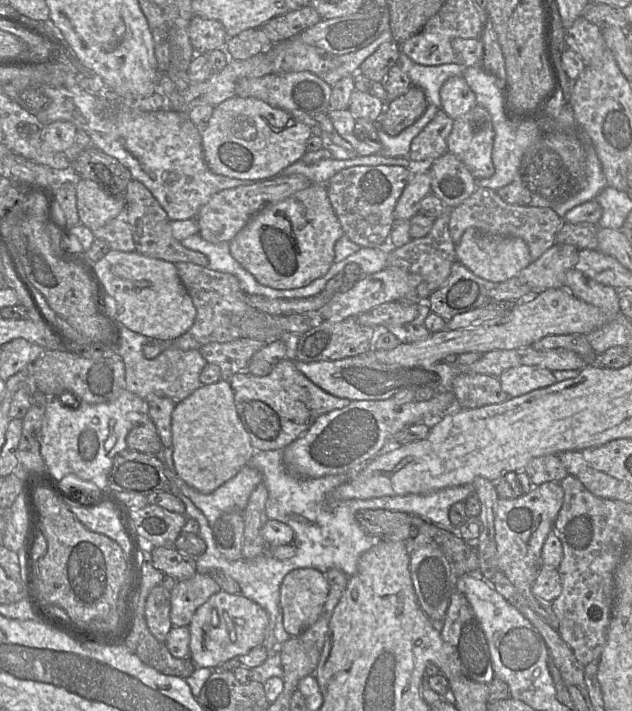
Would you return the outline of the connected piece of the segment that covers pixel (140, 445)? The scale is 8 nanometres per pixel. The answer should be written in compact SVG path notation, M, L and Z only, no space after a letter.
M140 414L139 419L133 423L126 437L126 445L131 450L150 455L155 455L161 450L161 438L148 414Z

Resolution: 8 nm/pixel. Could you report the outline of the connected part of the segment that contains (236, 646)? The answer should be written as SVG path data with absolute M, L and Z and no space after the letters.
M219 591L202 604L194 613L190 624L189 657L197 667L218 668L224 662L248 653L261 646L269 616L258 603L242 594Z

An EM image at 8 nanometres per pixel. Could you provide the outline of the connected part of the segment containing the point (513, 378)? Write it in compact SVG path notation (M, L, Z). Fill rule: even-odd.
M527 365L505 370L498 377L498 380L502 390L508 394L509 397L518 397L556 383L552 371Z

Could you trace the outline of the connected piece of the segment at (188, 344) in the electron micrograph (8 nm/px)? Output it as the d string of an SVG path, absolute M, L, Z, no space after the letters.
M177 263L175 266L196 309L195 321L182 336L172 341L153 339L143 346L143 355L147 359L153 359L168 347L199 350L211 342L224 343L243 338L241 329L239 329L239 321L244 313L254 308L245 303L246 293L241 289L239 280L231 274L210 270L193 263Z

